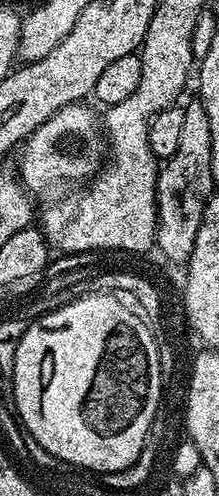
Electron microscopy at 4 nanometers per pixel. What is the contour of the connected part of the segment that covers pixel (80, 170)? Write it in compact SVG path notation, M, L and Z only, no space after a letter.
M82 102L65 105L45 121L22 144L23 160L18 178L32 196L43 195L66 183L83 183L95 178L105 163L105 131L101 119Z

